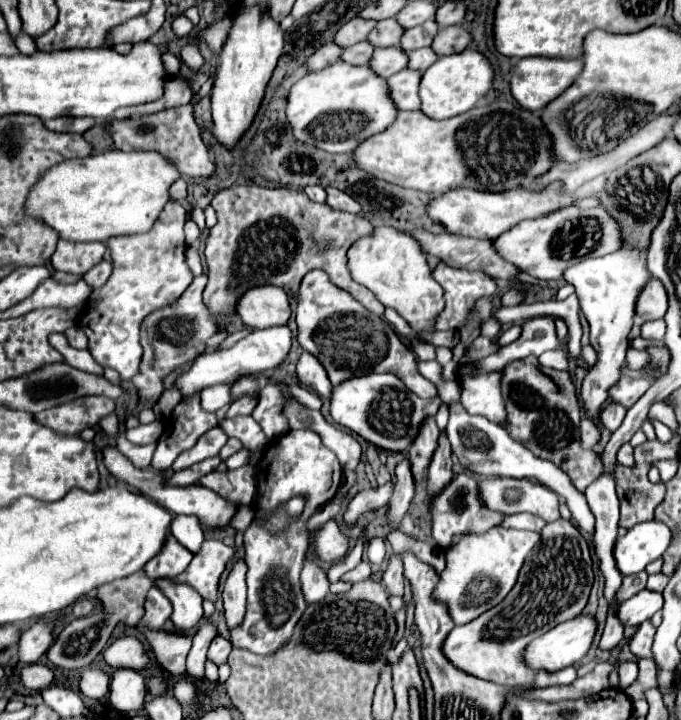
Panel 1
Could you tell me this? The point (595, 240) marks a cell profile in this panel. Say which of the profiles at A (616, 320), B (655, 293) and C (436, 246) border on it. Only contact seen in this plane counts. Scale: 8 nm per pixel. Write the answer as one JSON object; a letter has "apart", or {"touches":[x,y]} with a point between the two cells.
{"A":{"touches":[591,257]},"B":"apart","C":{"touches":[505,258]}}

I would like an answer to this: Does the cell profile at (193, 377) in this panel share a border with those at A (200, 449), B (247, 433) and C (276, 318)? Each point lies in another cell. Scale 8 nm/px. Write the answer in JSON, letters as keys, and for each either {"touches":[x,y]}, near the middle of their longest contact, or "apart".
{"A":"apart","B":"apart","C":{"touches":[268,327]}}

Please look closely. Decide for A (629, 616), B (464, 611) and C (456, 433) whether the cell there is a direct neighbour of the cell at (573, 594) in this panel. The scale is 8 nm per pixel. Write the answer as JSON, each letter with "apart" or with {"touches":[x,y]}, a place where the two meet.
{"A":"apart","B":{"touches":[509,590]},"C":{"touches":[578,527]}}

